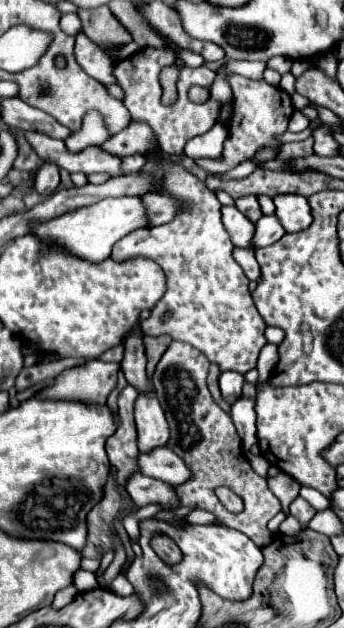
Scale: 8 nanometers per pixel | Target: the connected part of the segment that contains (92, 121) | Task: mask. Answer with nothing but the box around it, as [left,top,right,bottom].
[65,110,111,152]

